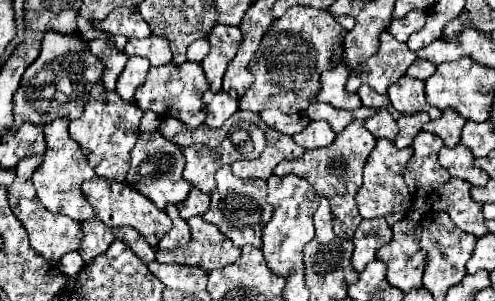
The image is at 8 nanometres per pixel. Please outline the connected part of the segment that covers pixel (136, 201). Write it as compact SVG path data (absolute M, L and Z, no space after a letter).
M96 176L90 182L84 182L82 190L86 194L86 200L94 206L100 222L104 222L110 228L118 228L118 226L136 228L152 248L156 248L160 238L170 230L168 214L164 210L158 210L148 198L142 198L142 194L138 194L136 190L130 190L130 186L126 186L124 182L110 182L106 178Z

